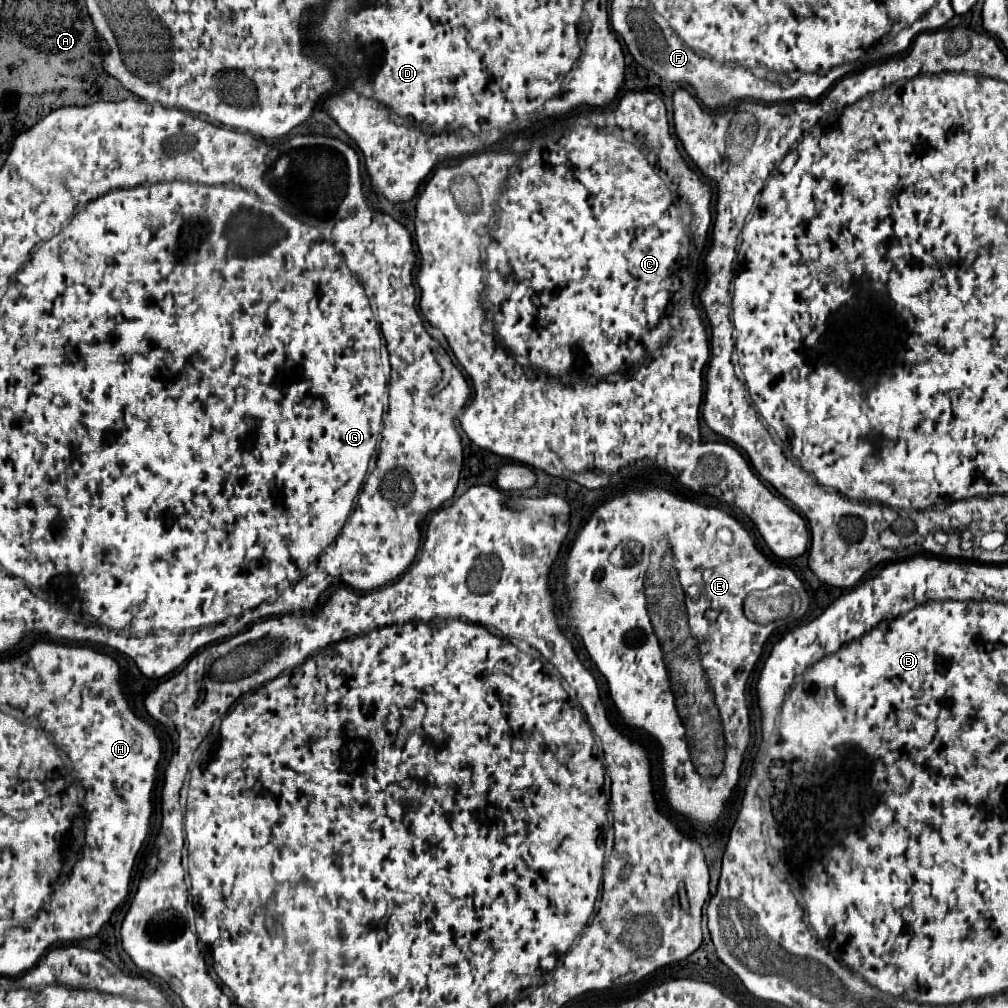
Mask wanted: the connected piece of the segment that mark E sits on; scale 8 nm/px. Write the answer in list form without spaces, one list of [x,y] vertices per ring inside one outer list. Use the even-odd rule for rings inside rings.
[[[642,485],[628,487],[604,501],[586,521],[582,531],[576,535],[566,557],[564,595],[570,601],[570,617],[574,621],[576,631],[582,635],[588,655],[608,681],[610,697],[616,709],[630,727],[648,733],[660,743],[664,793],[670,807],[676,813],[700,825],[714,825],[724,813],[726,803],[730,801],[732,791],[740,779],[740,767],[751,740],[750,704],[747,699],[746,681],[760,659],[770,633],[780,623],[787,623],[787,618],[792,619],[792,615],[795,614],[796,619],[800,619],[810,609],[810,595],[806,593],[804,583],[796,577],[796,573],[790,567],[774,565],[758,549],[753,535],[732,514],[716,507],[702,507],[700,503],[684,499],[682,495],[666,487]],[[720,529],[728,529],[730,537],[722,539],[718,535]],[[652,609],[684,609],[684,613],[688,613],[688,625],[698,641],[702,669],[708,677],[710,689],[714,691],[714,703],[720,711],[722,729],[726,737],[724,771],[714,781],[702,779],[696,773],[694,761],[690,759],[686,727],[682,725],[680,711],[676,709],[676,697],[670,687],[670,675],[664,671],[664,655],[660,641],[650,623]]]

